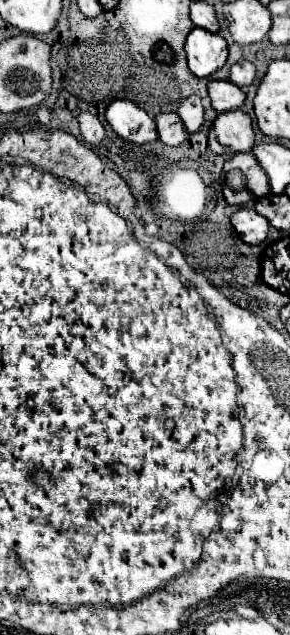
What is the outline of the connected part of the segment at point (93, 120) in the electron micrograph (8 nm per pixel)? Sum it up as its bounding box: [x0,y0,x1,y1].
[77,112,105,144]

